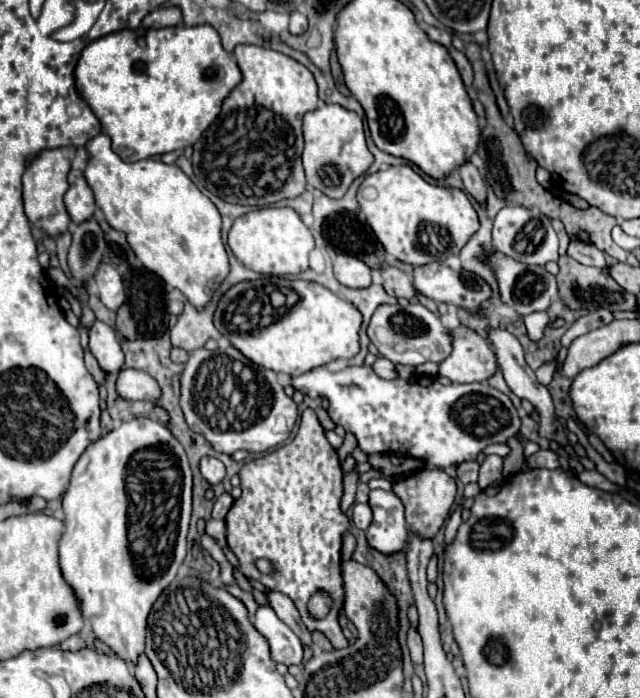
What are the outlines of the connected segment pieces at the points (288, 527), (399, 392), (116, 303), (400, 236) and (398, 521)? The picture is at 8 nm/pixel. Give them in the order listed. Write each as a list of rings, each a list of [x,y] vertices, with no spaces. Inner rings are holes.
[[[307,408],[301,414],[301,426],[293,442],[269,452],[263,458],[247,462],[239,470],[241,478],[241,498],[235,500],[233,508],[229,510],[225,522],[227,522],[227,544],[233,550],[233,554],[241,562],[241,570],[245,576],[261,582],[263,586],[271,590],[279,590],[287,594],[299,614],[303,624],[309,628],[309,632],[323,632],[333,648],[345,648],[349,642],[341,632],[341,626],[337,622],[337,614],[343,608],[343,580],[341,580],[341,536],[349,530],[349,520],[339,508],[339,500],[343,494],[343,470],[339,464],[339,456],[335,448],[327,442],[325,432],[311,408]],[[257,558],[265,558],[273,564],[271,574],[259,574],[257,568],[253,568]],[[315,592],[327,592],[333,598],[333,610],[329,610],[329,616],[323,620],[311,620],[307,614],[307,602]]]
[[[349,366],[339,372],[315,368],[295,376],[291,384],[309,398],[327,398],[331,420],[355,434],[365,454],[401,452],[435,468],[447,468],[477,460],[489,444],[505,444],[517,436],[521,420],[509,396],[487,382],[451,382],[439,372],[436,379],[441,384],[419,374],[409,380],[383,380],[369,366]]]
[[[101,264],[97,274],[93,276],[97,288],[99,288],[99,300],[109,308],[117,310],[125,302],[125,288],[121,274],[111,264]]]
[[[409,164],[391,166],[389,170],[379,170],[375,174],[365,176],[365,180],[359,186],[357,200],[363,214],[367,216],[371,230],[385,246],[385,252],[413,266],[423,266],[437,260],[437,256],[433,254],[423,254],[415,250],[415,240],[421,224],[437,224],[449,230],[453,238],[453,244],[449,248],[451,254],[459,254],[461,248],[479,230],[479,216],[463,190],[429,184]]]
[[[371,490],[369,506],[373,510],[373,522],[367,528],[369,546],[385,556],[393,556],[405,550],[405,540],[409,538],[405,508],[397,494],[385,490]]]

